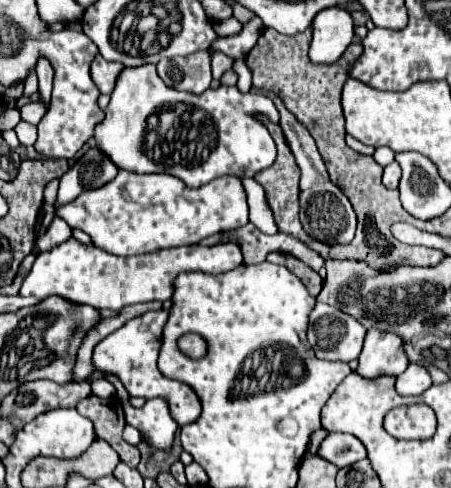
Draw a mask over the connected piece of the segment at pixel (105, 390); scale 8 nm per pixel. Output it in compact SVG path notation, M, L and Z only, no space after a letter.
M98 380L98 382L92 382L92 394L102 398L112 398L116 396L116 388L108 380Z

